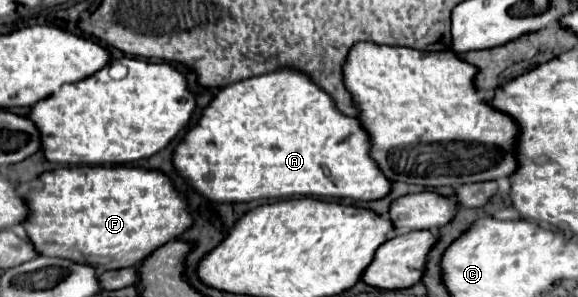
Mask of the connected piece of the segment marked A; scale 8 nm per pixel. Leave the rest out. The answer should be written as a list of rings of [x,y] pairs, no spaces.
[[[281,67],[281,69],[275,69],[273,73],[251,77],[221,89],[213,99],[213,103],[203,111],[201,121],[177,145],[173,163],[177,171],[183,177],[187,177],[189,183],[211,201],[255,201],[255,199],[269,199],[269,197],[349,197],[357,201],[373,201],[373,199],[385,197],[391,191],[391,181],[383,175],[383,171],[379,171],[379,165],[375,163],[375,159],[371,159],[371,139],[365,127],[361,125],[361,121],[339,113],[335,101],[327,91],[315,85],[315,81],[309,79],[307,73],[299,73],[299,69],[291,69],[291,67],[289,69]]]

